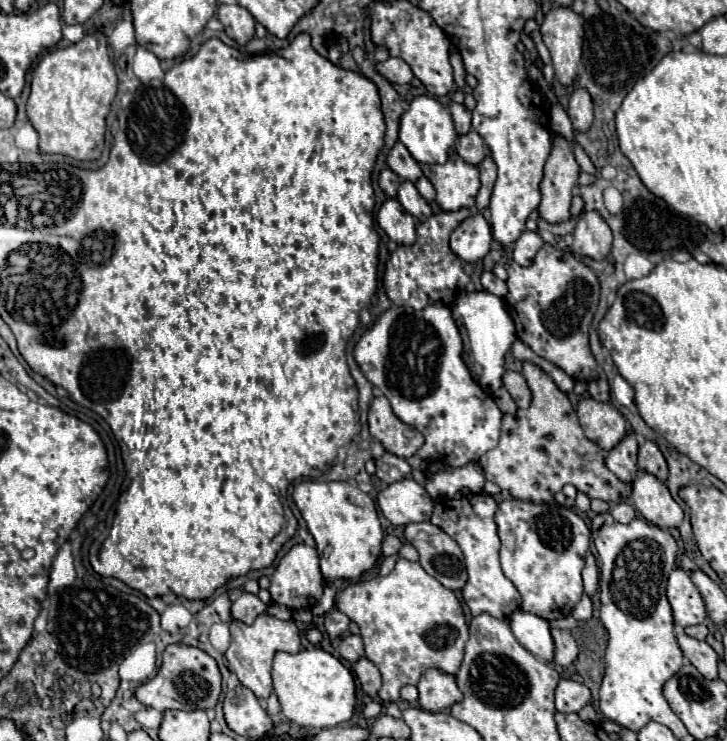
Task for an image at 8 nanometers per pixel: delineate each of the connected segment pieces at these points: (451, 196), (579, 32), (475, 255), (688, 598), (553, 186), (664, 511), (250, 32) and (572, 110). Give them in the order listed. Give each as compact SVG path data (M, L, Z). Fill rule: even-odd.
M451 155L447 163L443 165L421 165L423 175L433 183L435 187L435 201L443 211L459 211L463 207L473 209L475 207L475 195L479 191L479 169L475 165L465 163L459 155Z
M555 7L541 25L543 43L549 49L555 79L569 87L577 77L583 47L583 17L569 7Z
M481 213L465 219L453 233L451 233L451 251L467 263L475 263L483 259L491 249L491 227Z
M675 569L667 581L667 599L671 603L673 619L681 627L699 625L707 621L705 603L689 573L683 569Z
M555 137L553 151L545 163L545 175L541 181L541 219L545 219L547 223L561 223L569 219L571 189L577 183L577 177L579 165L573 157L569 141Z
M643 473L631 491L631 501L635 511L647 521L661 529L677 529L683 521L683 509L673 501L665 483L657 477Z
M219 5L217 19L225 25L225 33L241 45L255 35L255 19L241 5Z
M575 89L571 99L569 99L569 109L567 109L569 117L571 117L571 123L573 123L573 129L575 131L581 131L585 133L591 123L593 123L593 103L591 103L591 97L585 89Z

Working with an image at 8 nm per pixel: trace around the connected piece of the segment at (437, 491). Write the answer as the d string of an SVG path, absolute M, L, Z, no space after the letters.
M467 463L463 467L447 467L427 479L425 489L433 499L453 499L457 491L469 489L471 493L481 493L485 475L479 463Z

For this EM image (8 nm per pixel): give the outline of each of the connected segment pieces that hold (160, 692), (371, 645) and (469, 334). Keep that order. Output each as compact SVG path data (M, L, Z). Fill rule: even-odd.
M169 645L163 651L163 665L157 671L157 675L135 691L135 697L145 707L153 707L157 711L213 709L219 701L219 695L221 695L221 673L217 661L211 655L203 653L201 649L189 645Z
M401 557L389 575L347 585L337 595L335 605L361 629L365 657L379 669L383 679L381 701L399 701L401 687L417 685L419 677L431 667L453 675L463 661L469 631L461 603L417 561Z
M489 291L461 293L452 307L452 314L463 341L463 359L481 387L497 391L505 373L505 353L515 341L515 325L505 303Z

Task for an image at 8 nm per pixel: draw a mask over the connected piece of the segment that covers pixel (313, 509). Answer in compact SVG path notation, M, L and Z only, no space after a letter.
M301 481L293 489L293 501L315 537L325 579L357 579L369 571L381 555L383 529L373 499L349 481Z

